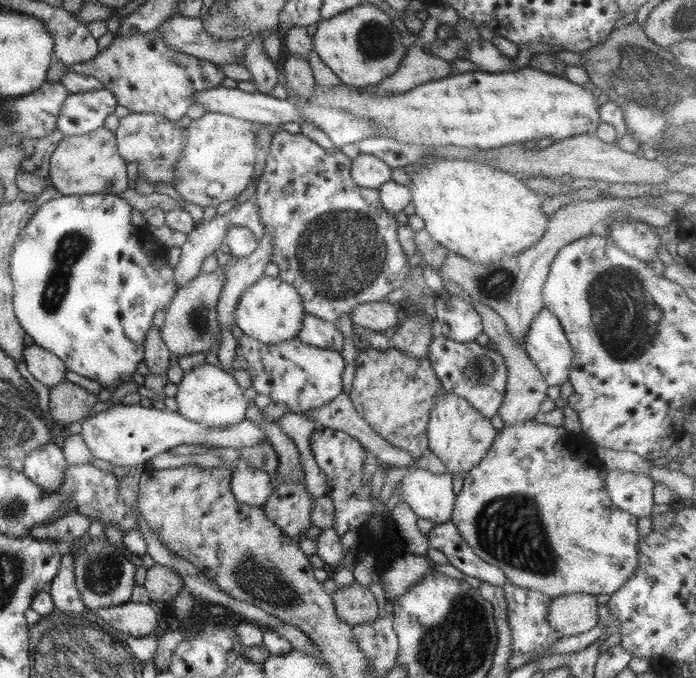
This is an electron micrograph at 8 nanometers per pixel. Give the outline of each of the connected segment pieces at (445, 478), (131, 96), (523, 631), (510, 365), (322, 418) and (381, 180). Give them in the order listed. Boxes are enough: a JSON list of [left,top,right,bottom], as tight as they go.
[[396,467,456,525],[72,29,225,121],[503,582,561,656],[470,296,548,424],[302,393,416,468],[350,153,392,189]]

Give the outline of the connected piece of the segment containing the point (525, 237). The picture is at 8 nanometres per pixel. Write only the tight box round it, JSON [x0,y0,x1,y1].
[410,158,550,263]

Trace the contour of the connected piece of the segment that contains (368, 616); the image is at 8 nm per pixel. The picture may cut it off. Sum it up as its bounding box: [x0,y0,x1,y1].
[332,580,378,624]

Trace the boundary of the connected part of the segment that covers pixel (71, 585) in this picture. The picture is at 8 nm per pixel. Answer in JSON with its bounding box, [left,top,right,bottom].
[47,552,86,617]

